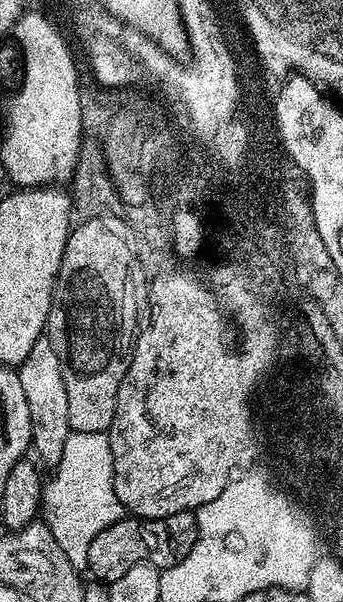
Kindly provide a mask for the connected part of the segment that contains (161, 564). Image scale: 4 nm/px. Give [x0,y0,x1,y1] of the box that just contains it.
[87,511,196,583]

